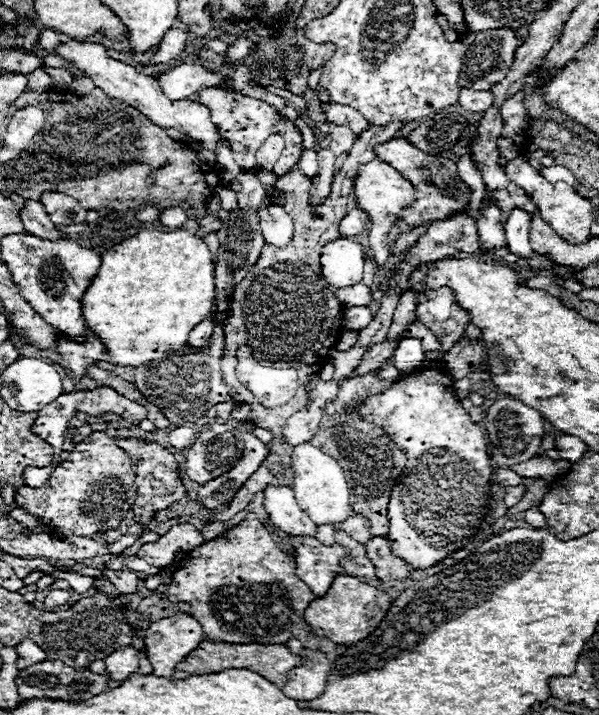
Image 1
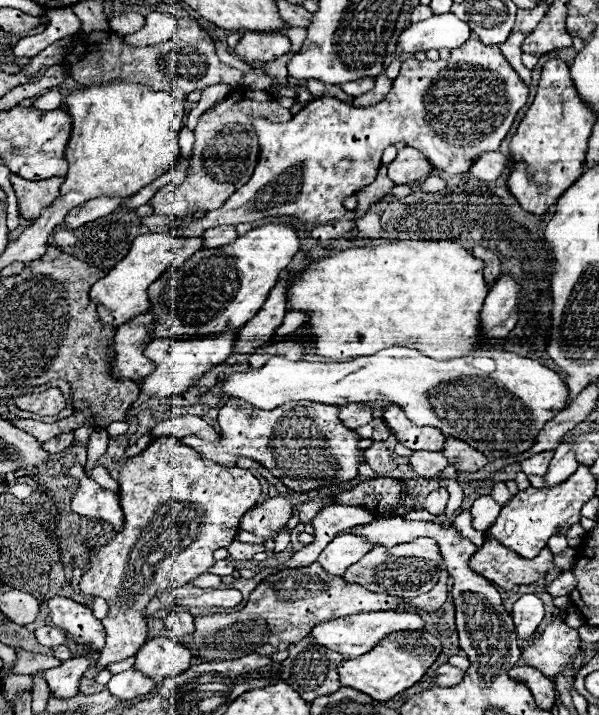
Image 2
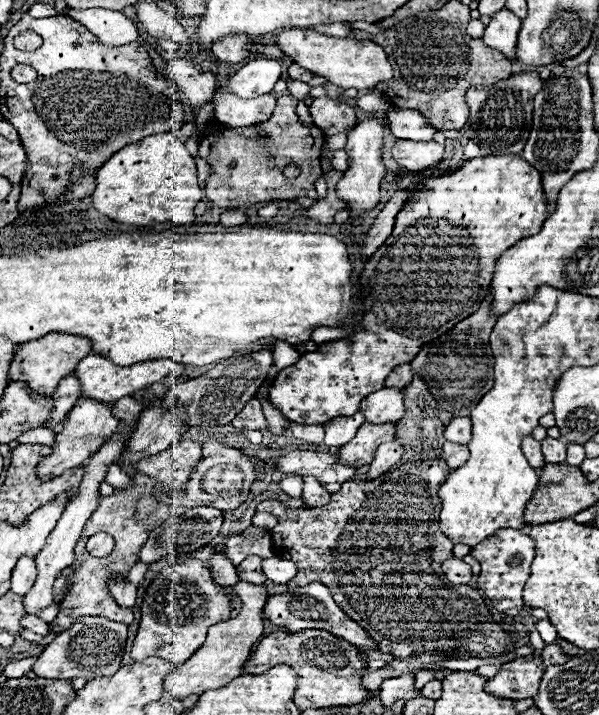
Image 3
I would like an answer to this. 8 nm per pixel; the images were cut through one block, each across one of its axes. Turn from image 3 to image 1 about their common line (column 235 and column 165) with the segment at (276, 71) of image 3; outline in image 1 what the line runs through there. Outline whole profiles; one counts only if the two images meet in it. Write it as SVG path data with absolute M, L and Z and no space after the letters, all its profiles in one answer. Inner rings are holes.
M180 64L158 76L158 82L170 100L186 100L202 88L224 88L226 76L202 64Z

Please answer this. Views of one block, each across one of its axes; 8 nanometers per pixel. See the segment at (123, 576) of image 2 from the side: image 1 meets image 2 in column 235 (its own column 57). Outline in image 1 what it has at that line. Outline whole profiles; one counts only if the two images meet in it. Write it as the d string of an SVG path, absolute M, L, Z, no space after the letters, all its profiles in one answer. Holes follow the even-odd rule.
M92 432L90 438L74 448L70 452L68 460L64 460L48 478L46 484L40 488L30 488L30 486L20 486L16 494L16 506L24 508L26 512L32 512L36 518L46 524L46 528L52 530L52 536L58 536L60 540L66 540L70 536L94 536L98 532L106 530L116 530L122 520L126 518L128 510L132 508L134 500L138 496L136 488L136 464L134 460L116 446L114 438L110 438L106 432Z

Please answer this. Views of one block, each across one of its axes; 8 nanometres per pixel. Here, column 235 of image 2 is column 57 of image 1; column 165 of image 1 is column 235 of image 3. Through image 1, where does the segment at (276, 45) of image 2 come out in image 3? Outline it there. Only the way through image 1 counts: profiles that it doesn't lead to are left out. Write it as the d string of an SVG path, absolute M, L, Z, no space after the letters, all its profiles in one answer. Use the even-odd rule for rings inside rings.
M220 88L214 96L214 106L218 122L230 128L244 128L268 120L276 108L276 96L264 94L258 98L238 98L228 92L228 88Z

